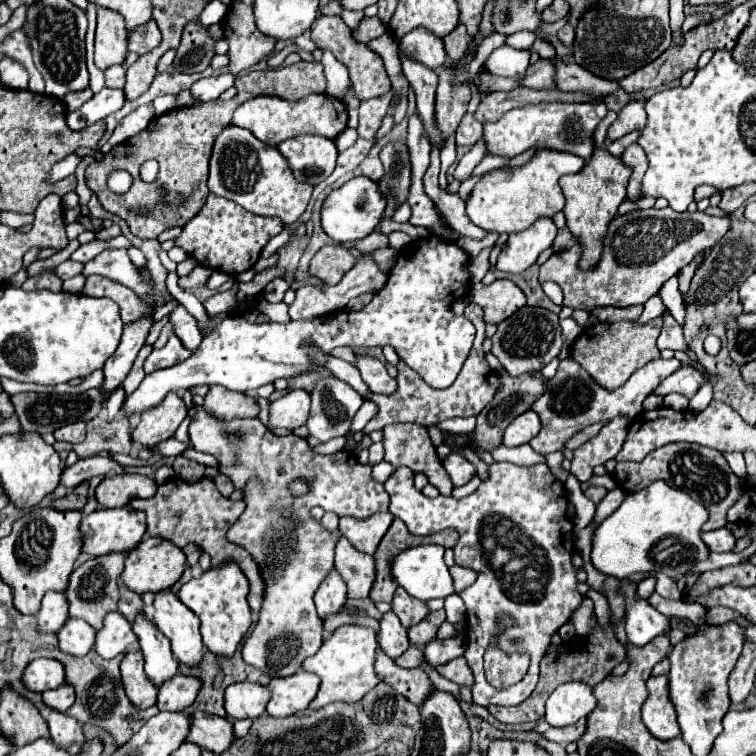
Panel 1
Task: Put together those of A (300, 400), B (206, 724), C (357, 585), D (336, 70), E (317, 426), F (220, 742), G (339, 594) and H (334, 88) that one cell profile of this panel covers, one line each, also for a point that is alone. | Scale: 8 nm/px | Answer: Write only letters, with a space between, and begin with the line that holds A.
A
B F
C
D H
E
G

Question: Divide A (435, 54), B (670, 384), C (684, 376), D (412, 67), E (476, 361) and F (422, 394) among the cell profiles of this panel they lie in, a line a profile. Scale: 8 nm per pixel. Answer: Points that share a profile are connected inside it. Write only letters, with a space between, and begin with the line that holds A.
A
B C
D
E F

